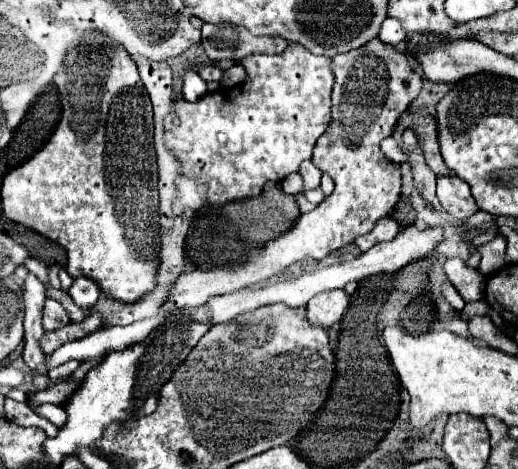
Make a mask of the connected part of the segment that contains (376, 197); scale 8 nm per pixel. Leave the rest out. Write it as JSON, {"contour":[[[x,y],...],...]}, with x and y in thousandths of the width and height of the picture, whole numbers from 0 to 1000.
{"contour":[[[732,83],[708,96],[662,113],[643,126],[643,258],[616,292],[604,348],[647,386],[647,403],[604,450],[585,454],[558,497],[539,501],[504,531],[488,531],[473,565],[450,574],[369,578],[342,591],[330,608],[322,642],[311,663],[326,667],[349,655],[384,655],[407,633],[450,625],[465,612],[481,612],[508,595],[542,582],[581,552],[624,552],[639,535],[651,535],[689,505],[720,493],[732,467],[751,463],[774,416],[774,365],[770,348],[751,343],[736,322],[736,301],[763,279],[766,254],[813,194],[813,164],[797,151],[782,113]]]}

